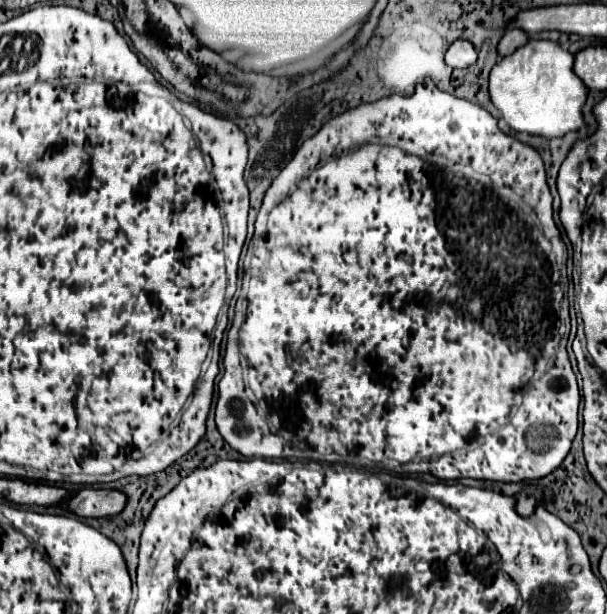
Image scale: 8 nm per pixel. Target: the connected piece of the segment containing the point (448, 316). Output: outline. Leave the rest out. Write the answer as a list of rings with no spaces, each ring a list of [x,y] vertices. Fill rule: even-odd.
[[[431,79],[417,83],[411,97],[391,95],[375,103],[349,109],[327,121],[317,135],[299,147],[293,161],[273,181],[255,221],[254,241],[247,253],[247,256],[255,255],[251,261],[247,319],[235,321],[229,329],[225,373],[217,385],[219,399],[215,423],[223,439],[245,457],[347,463],[355,467],[379,467],[399,475],[431,473],[441,481],[471,478],[509,483],[549,475],[561,465],[571,449],[571,441],[577,433],[581,401],[566,350],[567,337],[561,337],[559,331],[567,307],[561,285],[563,275],[557,269],[551,243],[547,239],[560,236],[553,213],[553,197],[549,193],[541,155],[533,147],[505,135],[489,111],[437,89]],[[491,179],[505,183],[505,187],[513,187],[509,189],[507,203],[507,243],[505,187],[497,187]]]

